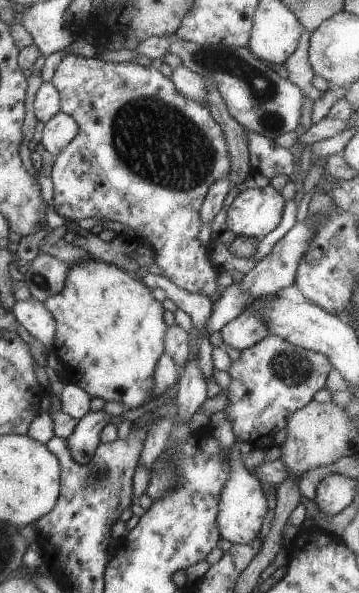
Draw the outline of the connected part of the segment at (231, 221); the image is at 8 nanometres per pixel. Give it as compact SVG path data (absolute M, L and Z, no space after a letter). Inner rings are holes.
M270 184L264 188L243 190L228 207L226 224L229 230L237 235L263 239L266 234L279 226L285 203L286 200L281 191L273 188Z

